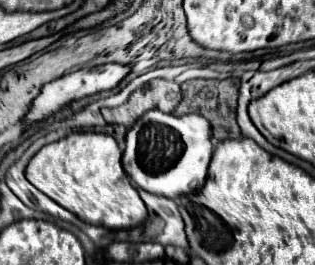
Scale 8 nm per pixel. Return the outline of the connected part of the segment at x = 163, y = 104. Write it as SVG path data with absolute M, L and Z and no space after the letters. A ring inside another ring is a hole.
M151 80L143 88L133 92L123 106L103 108L101 114L109 124L123 124L131 128L141 114L153 108L159 108L161 112L173 112L179 102L181 88L177 82Z

